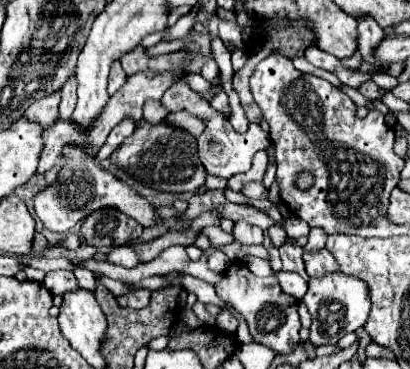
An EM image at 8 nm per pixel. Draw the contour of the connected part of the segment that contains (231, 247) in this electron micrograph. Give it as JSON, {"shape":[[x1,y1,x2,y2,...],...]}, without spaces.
{"shape":[[234,241,219,249,228,256,231,262,242,260,246,255,259,256,259,258,265,258,265,260,267,260,267,250,265,250,262,245,240,246,237,241]]}

